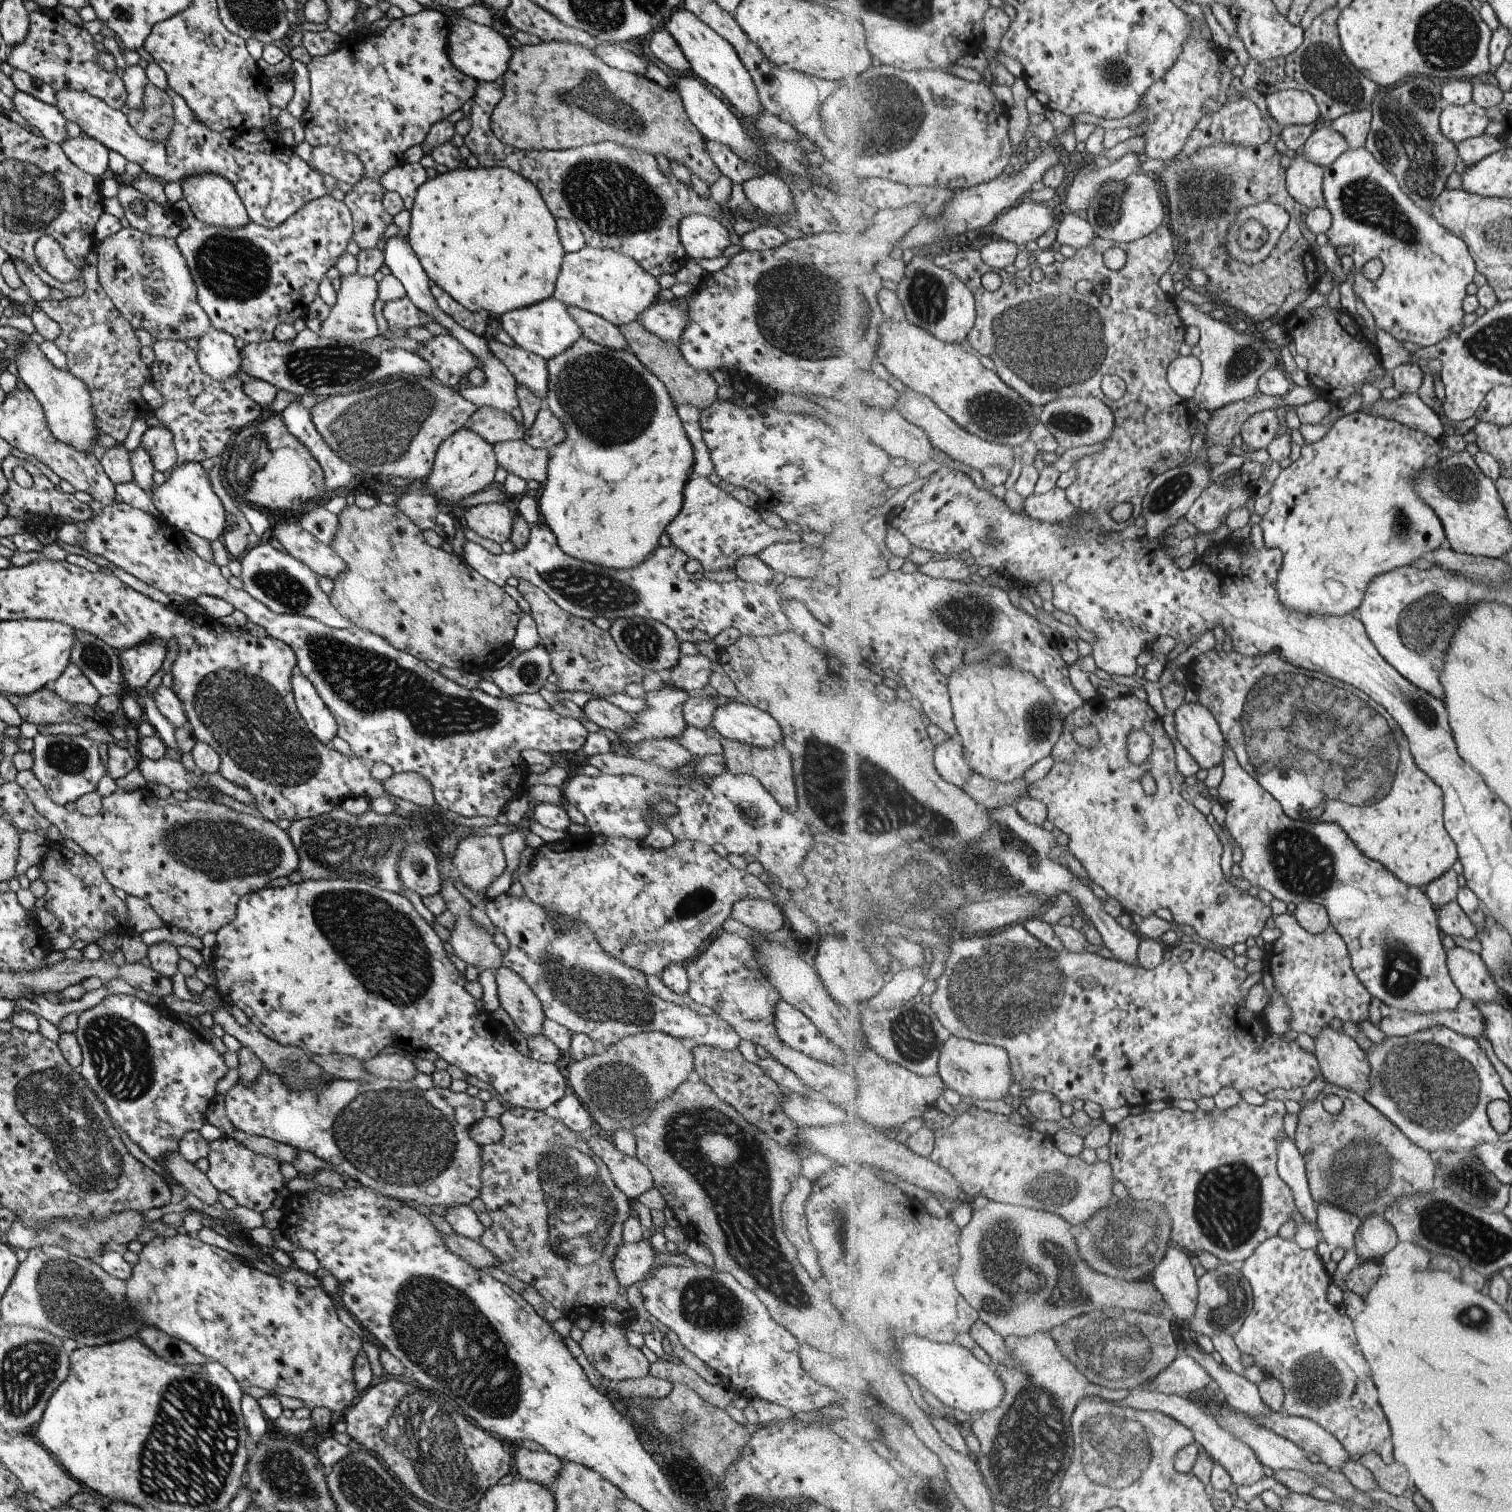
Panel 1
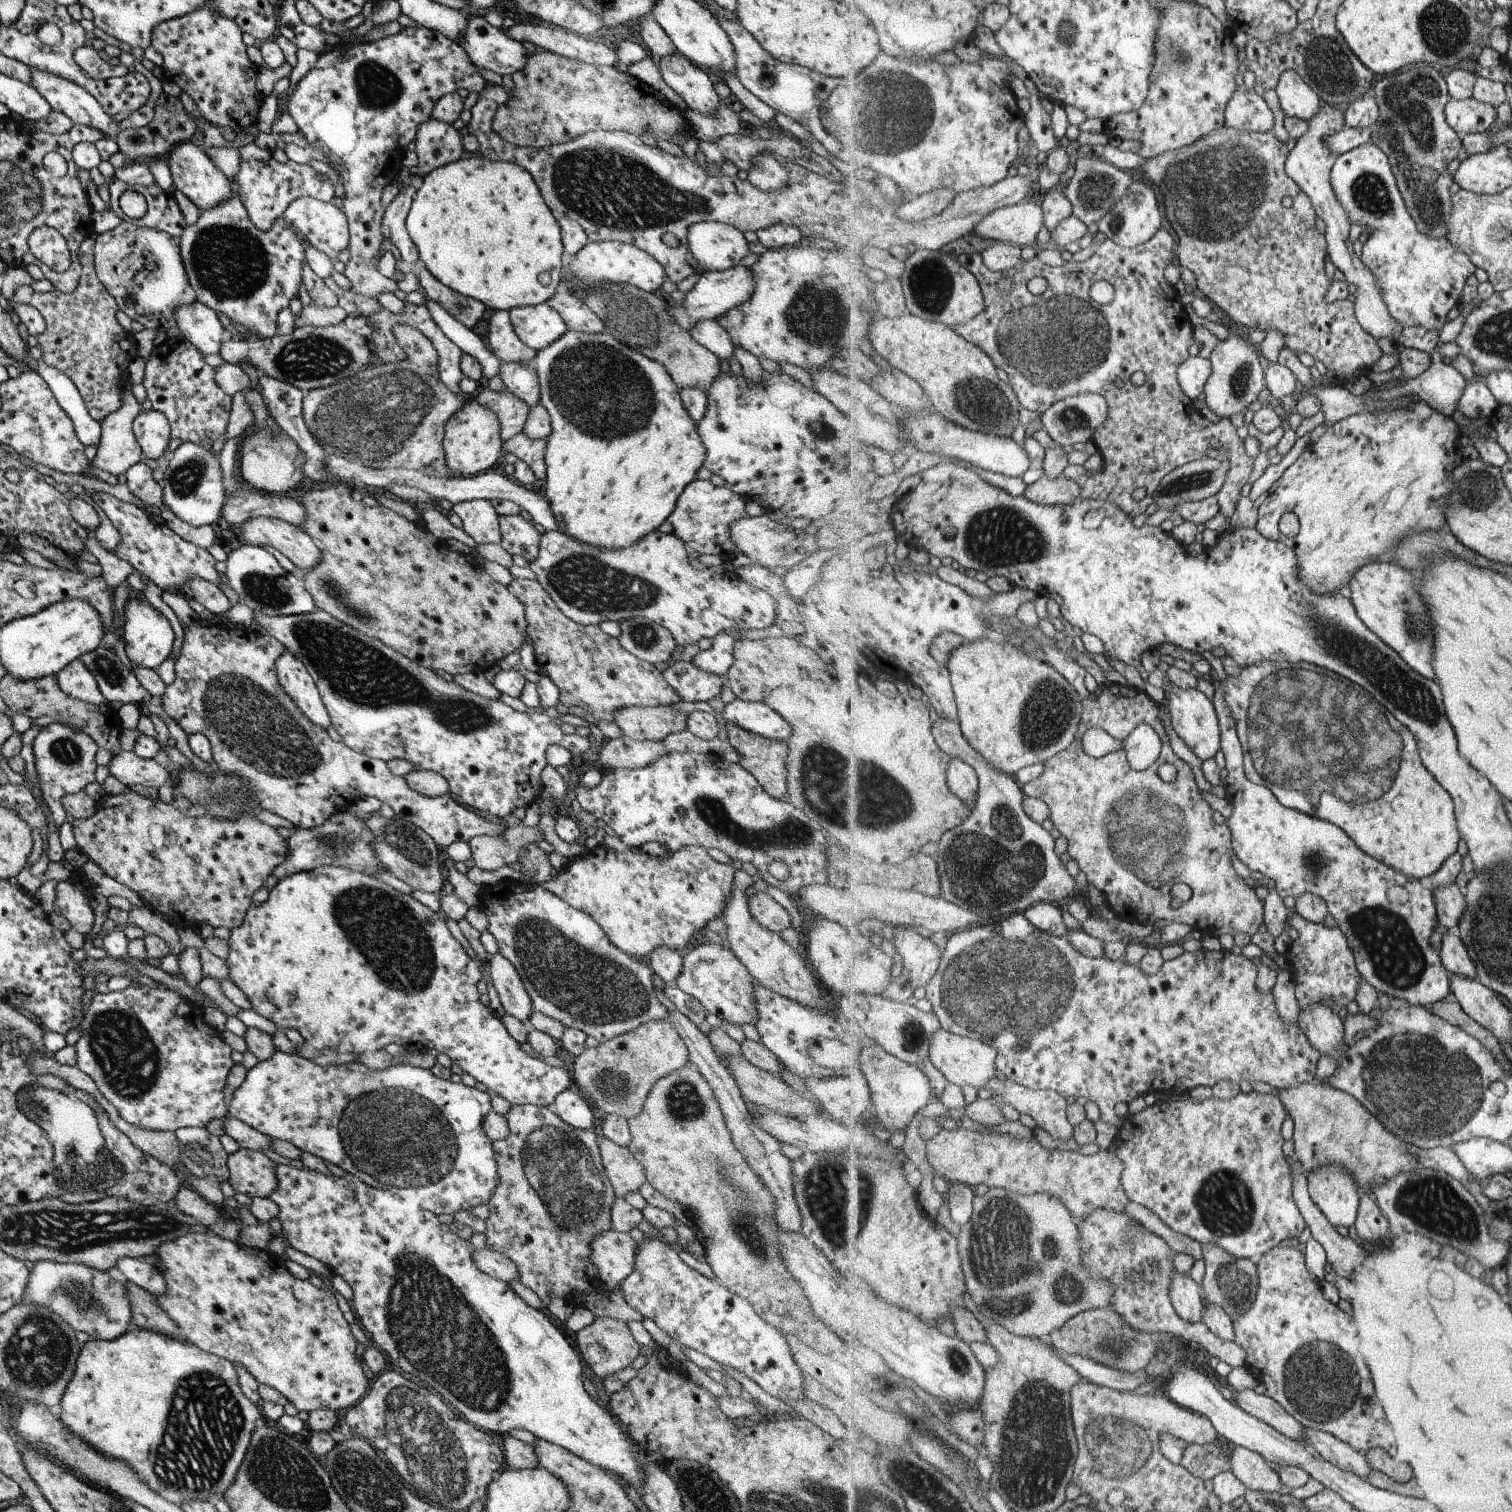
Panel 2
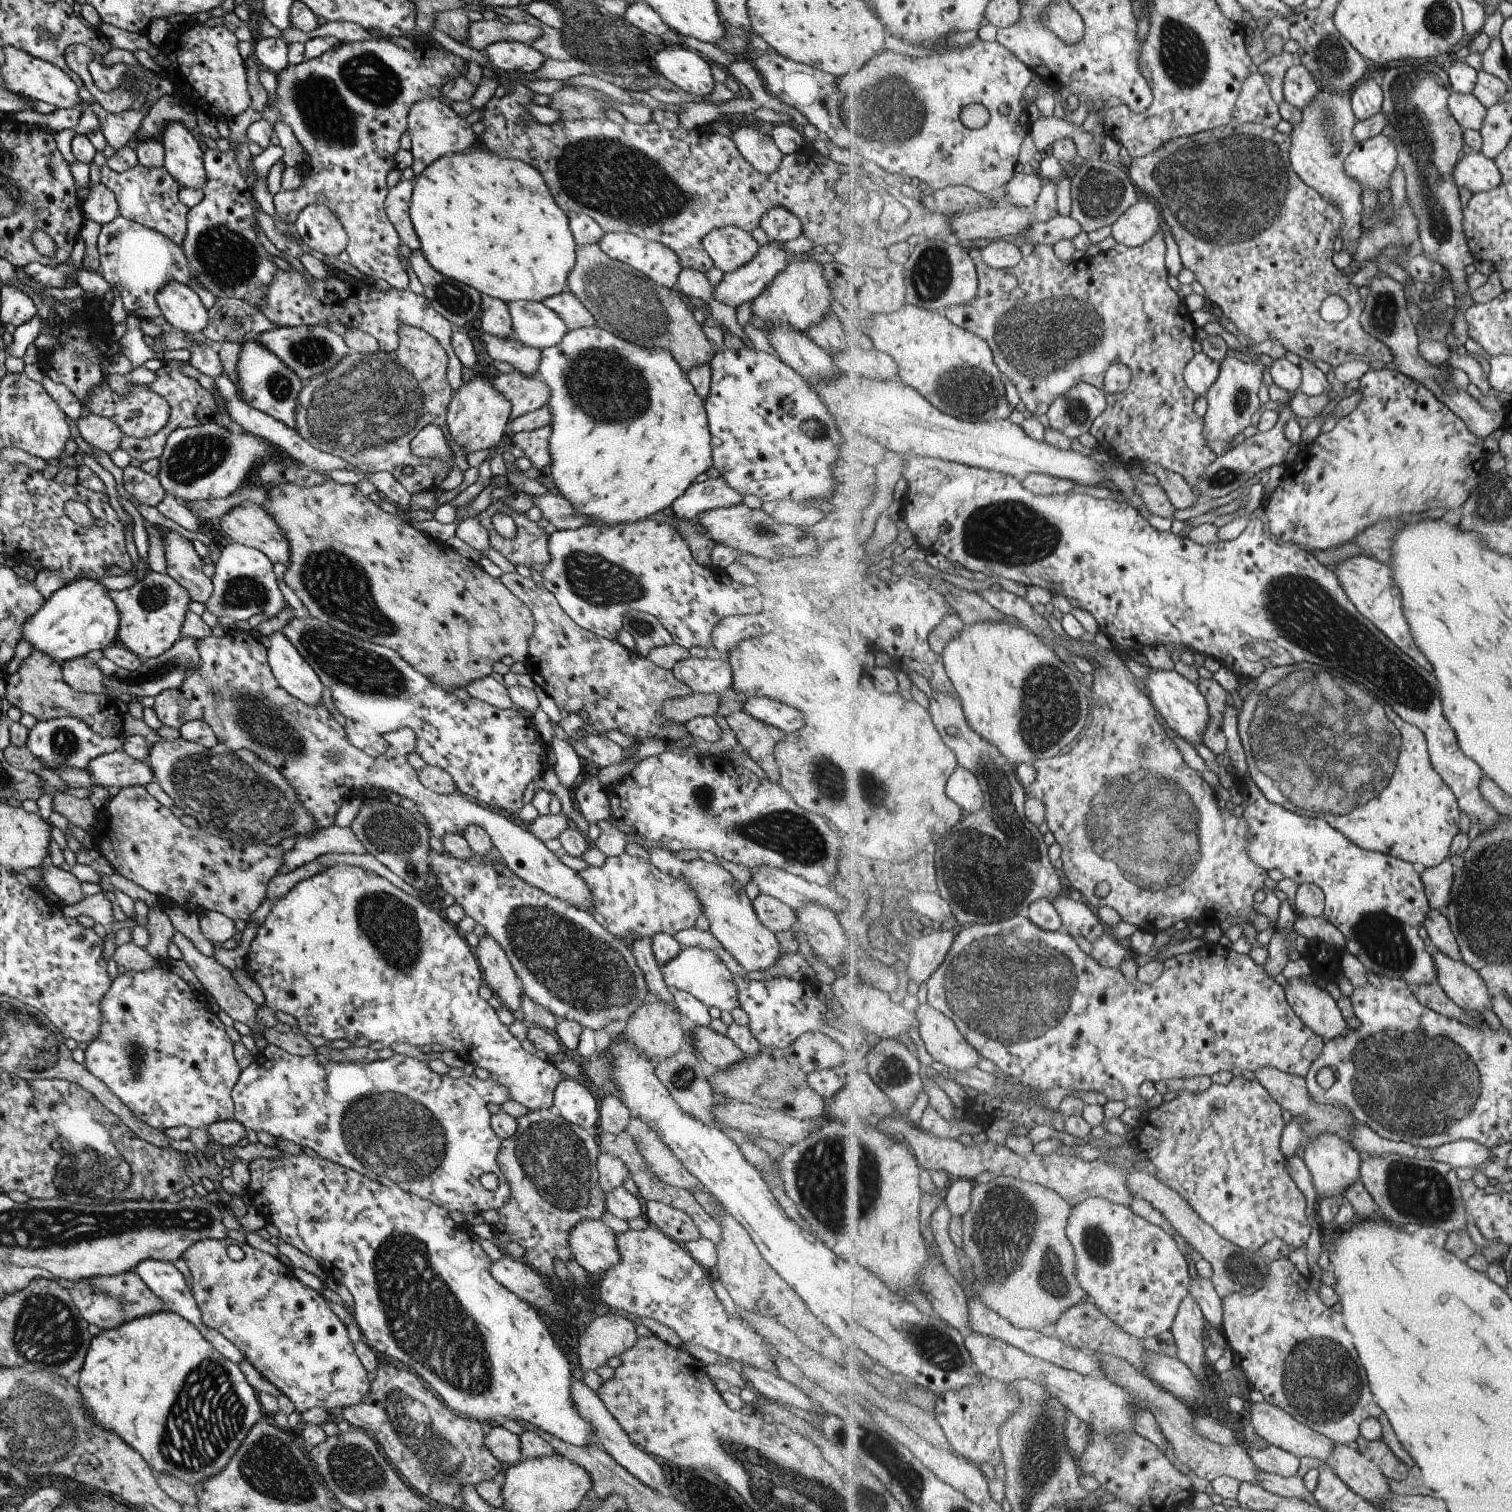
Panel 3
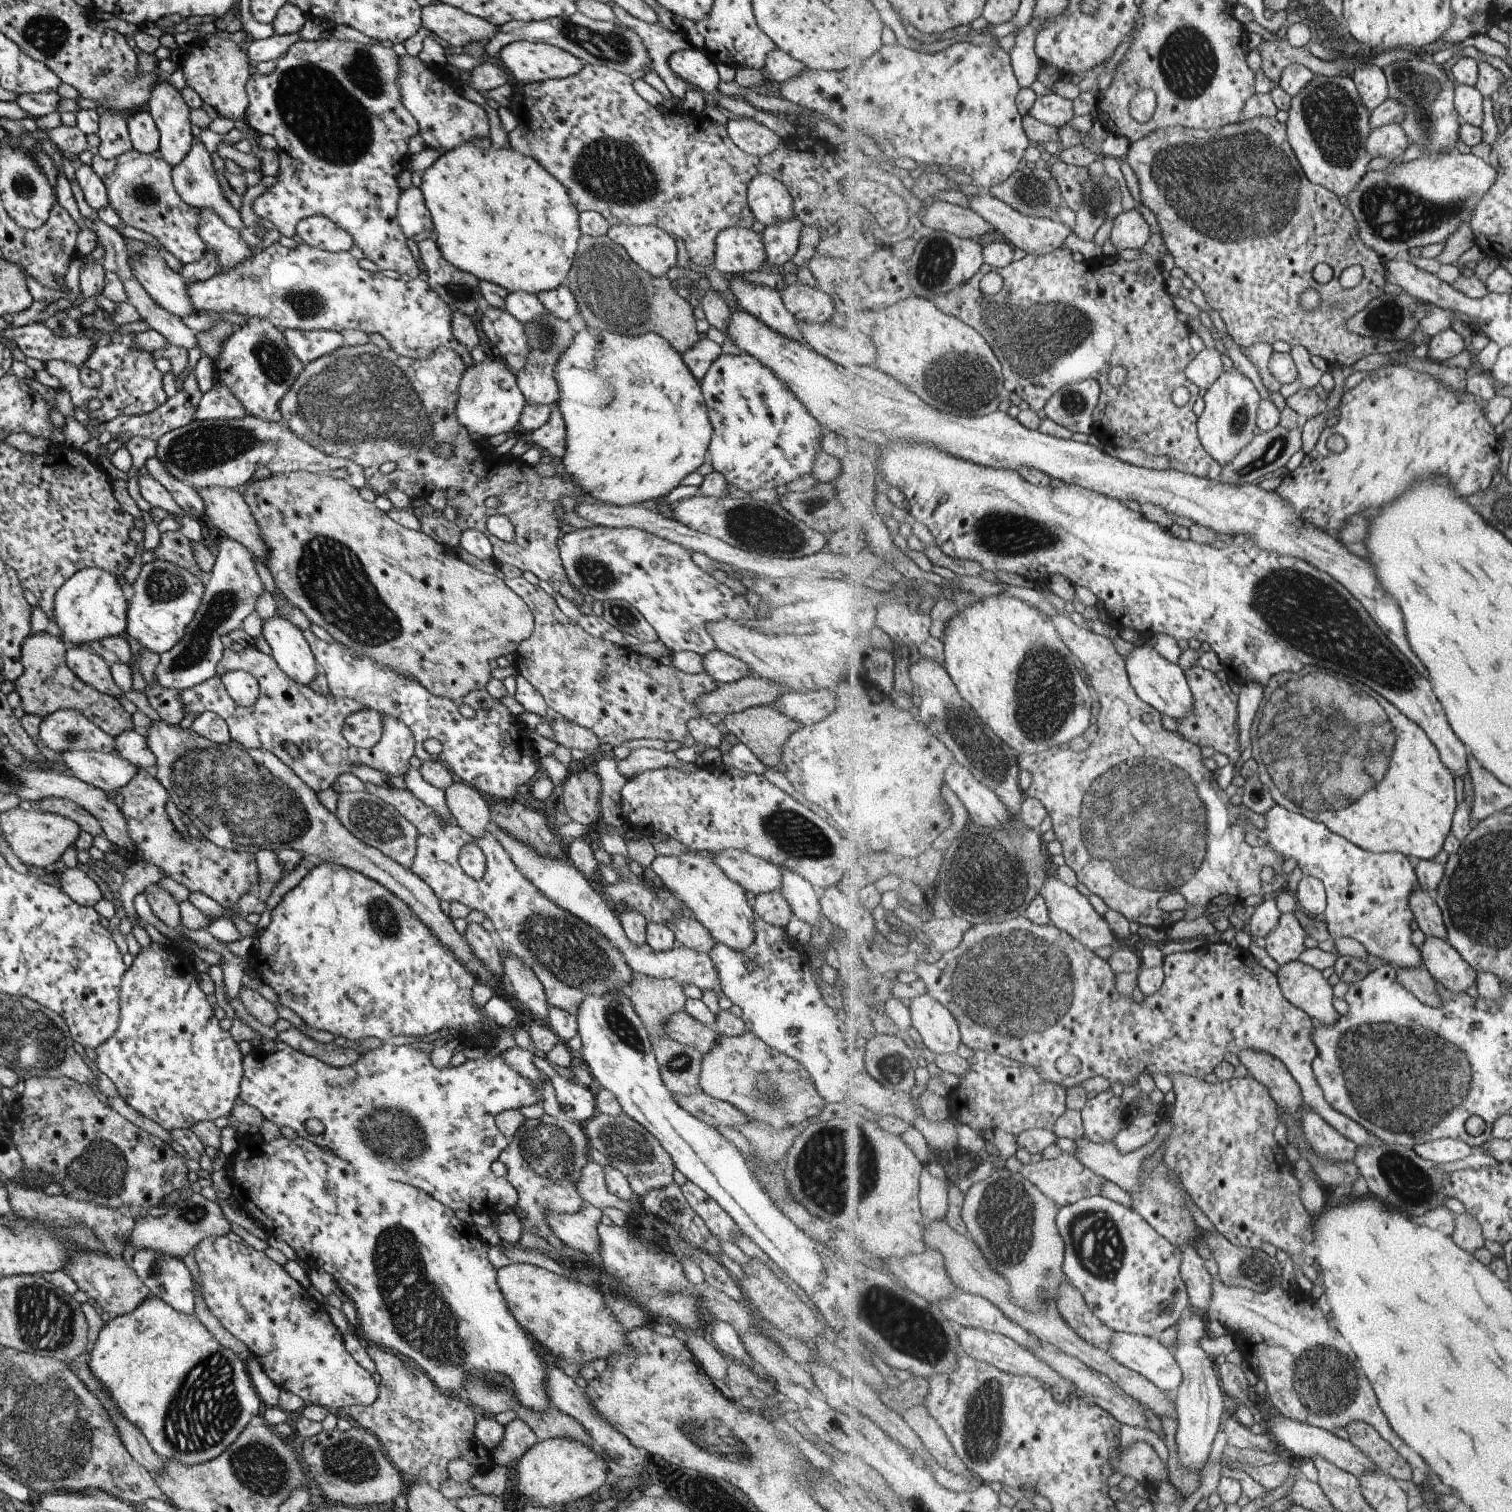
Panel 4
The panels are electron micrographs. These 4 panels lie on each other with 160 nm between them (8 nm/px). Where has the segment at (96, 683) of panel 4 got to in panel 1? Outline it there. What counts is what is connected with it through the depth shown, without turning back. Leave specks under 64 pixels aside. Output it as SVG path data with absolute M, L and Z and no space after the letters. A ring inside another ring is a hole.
M69 664L63 672L53 681L53 690L57 696L71 704L96 705L100 694L89 682L89 679L77 668L75 664Z

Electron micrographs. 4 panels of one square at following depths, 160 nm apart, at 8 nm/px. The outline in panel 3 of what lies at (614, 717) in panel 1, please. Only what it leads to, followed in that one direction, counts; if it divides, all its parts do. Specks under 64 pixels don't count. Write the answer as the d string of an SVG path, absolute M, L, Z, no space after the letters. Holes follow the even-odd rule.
M691 693L687 696L663 701L662 715L674 723L684 723L695 717L712 717L723 702L719 693Z

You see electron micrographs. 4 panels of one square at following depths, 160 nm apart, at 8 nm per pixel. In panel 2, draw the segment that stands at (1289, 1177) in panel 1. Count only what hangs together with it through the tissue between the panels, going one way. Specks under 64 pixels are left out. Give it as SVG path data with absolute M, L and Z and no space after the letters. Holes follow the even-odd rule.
M1307 1173L1294 1174L1294 1197L1297 1206L1305 1218L1308 1228L1315 1240L1318 1240L1328 1254L1328 1262L1336 1274L1352 1278L1355 1265L1361 1256L1365 1256L1367 1247L1358 1239L1344 1237L1337 1232L1336 1226L1312 1199Z

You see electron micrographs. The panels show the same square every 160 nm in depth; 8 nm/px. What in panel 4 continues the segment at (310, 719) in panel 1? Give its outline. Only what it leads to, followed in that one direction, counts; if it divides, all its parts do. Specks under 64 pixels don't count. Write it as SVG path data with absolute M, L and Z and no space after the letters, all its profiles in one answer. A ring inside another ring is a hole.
M275 612L275 615L262 620L260 633L271 649L270 656L274 658L276 665L298 685L308 686L320 672L305 637L289 620L281 618Z

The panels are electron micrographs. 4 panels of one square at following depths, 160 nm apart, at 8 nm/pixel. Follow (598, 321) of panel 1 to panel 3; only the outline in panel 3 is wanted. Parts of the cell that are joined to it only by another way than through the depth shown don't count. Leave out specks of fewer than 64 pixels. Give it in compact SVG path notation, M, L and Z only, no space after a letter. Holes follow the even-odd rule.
M561 292L555 296L544 298L542 303L555 312L569 331L595 326L591 313L571 292Z

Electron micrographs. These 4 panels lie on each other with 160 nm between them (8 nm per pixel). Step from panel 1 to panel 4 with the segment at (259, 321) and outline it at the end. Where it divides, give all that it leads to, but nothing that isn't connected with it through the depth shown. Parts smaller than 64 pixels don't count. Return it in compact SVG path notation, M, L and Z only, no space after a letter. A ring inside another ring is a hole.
M211 209L199 210L198 235L205 250L215 250L217 264L221 264L221 268L217 265L217 271L231 268L252 255L236 230L227 226ZM313 215L299 220L295 232L304 243L322 251L345 252L354 245L351 235L332 220Z

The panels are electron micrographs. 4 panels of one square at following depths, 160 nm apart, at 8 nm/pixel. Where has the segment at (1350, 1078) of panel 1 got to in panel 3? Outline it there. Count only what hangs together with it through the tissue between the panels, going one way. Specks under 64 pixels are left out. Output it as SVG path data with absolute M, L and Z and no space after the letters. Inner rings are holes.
M1295 977L1284 987L1287 1000L1303 1022L1325 1041L1333 1040L1349 1031L1338 1001L1317 984Z

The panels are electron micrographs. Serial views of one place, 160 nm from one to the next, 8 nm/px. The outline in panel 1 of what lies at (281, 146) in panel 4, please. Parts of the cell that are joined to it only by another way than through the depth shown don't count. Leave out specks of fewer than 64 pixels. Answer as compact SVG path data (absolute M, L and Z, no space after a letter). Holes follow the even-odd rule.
M423 8L417 14L406 14L400 19L391 19L385 30L381 31L379 34L371 34L369 38L360 35L353 36L353 34L351 36L345 36L340 46L336 47L334 51L331 51L329 54L323 55L322 57L310 57L310 61L306 64L306 69L308 70L309 75L310 95L307 106L303 109L299 119L299 122L301 122L303 126L305 142L308 142L312 147L316 147L317 145L329 145L338 148L339 150L347 151L348 153L354 154L357 160L362 164L359 169L362 172L360 179L352 185L351 190L345 193L342 199L344 205L349 209L352 218L353 226L351 240L357 244L360 250L375 248L375 244L379 242L379 237L382 236L385 228L387 228L389 223L392 222L392 216L388 214L385 208L383 208L382 202L380 201L385 190L377 180L379 180L380 176L384 172L387 172L391 167L399 166L403 163L403 152L405 152L407 148L422 144L427 131L435 121L446 118L451 112L460 109L461 105L466 100L469 100L469 98L472 98L473 93L475 92L477 81L474 78L459 72L447 56L448 29L449 24L446 16L439 11ZM353 274L340 276L340 284L336 292L336 299L330 307L330 313L320 323L317 333L324 337L336 338L337 340L365 340L377 336L377 327L372 313L373 302L377 296L378 284L372 277Z

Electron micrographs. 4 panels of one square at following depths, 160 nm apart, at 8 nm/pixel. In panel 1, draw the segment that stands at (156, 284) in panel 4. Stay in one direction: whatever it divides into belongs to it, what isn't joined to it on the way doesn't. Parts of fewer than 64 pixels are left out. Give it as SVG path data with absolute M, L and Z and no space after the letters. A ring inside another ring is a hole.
M210 326L196 341L197 362L205 374L222 381L240 370L235 339L227 332Z

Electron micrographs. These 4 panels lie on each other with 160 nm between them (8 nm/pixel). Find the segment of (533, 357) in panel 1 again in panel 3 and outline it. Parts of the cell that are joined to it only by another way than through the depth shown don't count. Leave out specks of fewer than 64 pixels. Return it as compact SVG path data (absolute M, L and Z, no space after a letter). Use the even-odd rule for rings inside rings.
M480 295L480 321L484 333L501 338L512 336L507 305L498 298Z

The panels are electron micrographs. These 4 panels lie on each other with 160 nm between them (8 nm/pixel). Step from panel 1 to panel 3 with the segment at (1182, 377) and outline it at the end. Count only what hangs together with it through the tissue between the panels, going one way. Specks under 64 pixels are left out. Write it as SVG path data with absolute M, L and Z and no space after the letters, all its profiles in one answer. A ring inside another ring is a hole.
M1204 352L1197 353L1194 360L1186 366L1186 381L1198 394L1209 392L1209 388L1218 380L1221 370L1221 363L1211 358Z

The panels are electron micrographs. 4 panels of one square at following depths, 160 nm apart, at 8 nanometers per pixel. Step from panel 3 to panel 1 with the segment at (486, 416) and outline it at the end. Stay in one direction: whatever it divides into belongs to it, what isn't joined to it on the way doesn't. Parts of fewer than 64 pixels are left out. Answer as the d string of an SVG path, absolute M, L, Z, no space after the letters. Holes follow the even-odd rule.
M463 427L451 436L447 436L442 444L439 444L434 454L431 472L426 478L425 484L430 487L433 497L437 498L441 504L446 501L446 508L450 512L454 508L460 508L460 500L487 487L493 485L494 471L496 469L496 460L493 454L493 448L487 444L483 438L479 438L475 432Z

